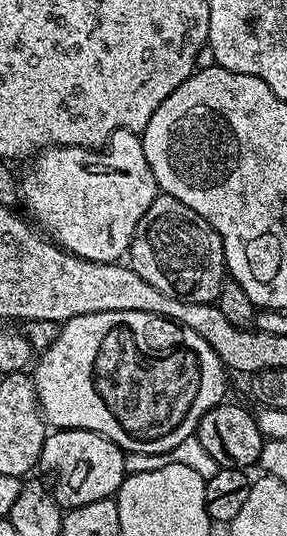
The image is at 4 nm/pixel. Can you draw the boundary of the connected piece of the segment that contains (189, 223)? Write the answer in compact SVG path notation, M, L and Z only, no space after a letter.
M162 193L154 198L152 207L144 211L144 219L136 227L128 250L128 264L131 269L152 283L156 291L188 303L209 305L217 302L222 282L227 276L226 260L220 235L196 215L192 207L184 207L180 199Z

